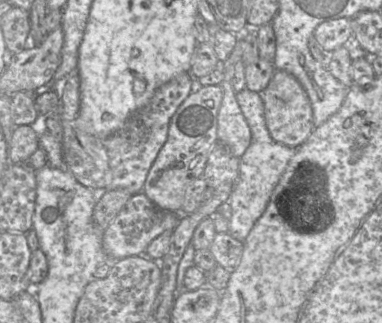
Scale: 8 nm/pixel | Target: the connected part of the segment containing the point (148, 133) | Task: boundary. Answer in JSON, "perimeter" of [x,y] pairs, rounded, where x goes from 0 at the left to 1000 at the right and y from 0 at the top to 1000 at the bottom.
{"perimeter":[[[497,220],[479,223],[419,266],[393,313],[343,356],[319,399],[270,433],[288,514],[288,567],[277,588],[327,585],[343,601],[372,594],[387,533],[437,433],[445,372],[500,288],[505,245]]]}

